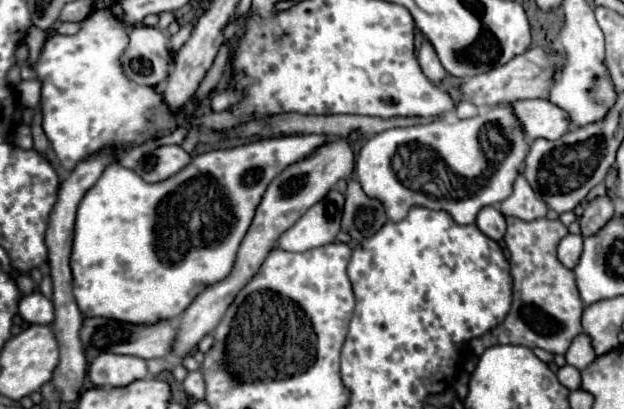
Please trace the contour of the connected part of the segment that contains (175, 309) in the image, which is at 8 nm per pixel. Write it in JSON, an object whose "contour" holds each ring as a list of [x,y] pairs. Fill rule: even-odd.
{"contour":[[[292,134],[204,152],[194,156],[178,176],[170,176],[170,180],[158,184],[146,184],[134,170],[124,168],[120,162],[110,164],[98,184],[86,192],[76,214],[70,268],[72,292],[80,312],[88,318],[98,316],[128,324],[154,324],[154,320],[180,318],[206,286],[220,282],[230,274],[238,246],[274,176],[278,176],[282,168],[304,160],[318,144],[326,144],[328,140],[330,136],[326,134]],[[198,232],[204,232],[204,246],[200,244]]]}

